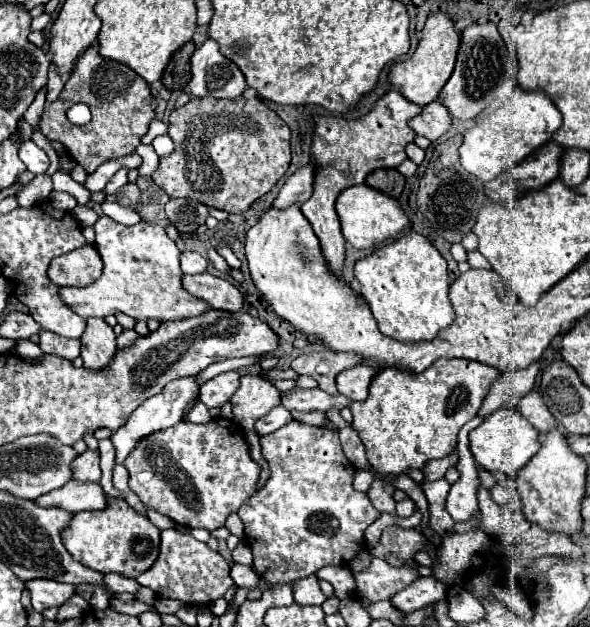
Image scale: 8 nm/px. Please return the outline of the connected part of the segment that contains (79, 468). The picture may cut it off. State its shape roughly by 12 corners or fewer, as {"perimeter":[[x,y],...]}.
{"perimeter":[[86,450],[72,462],[72,478],[100,480],[100,456]]}

